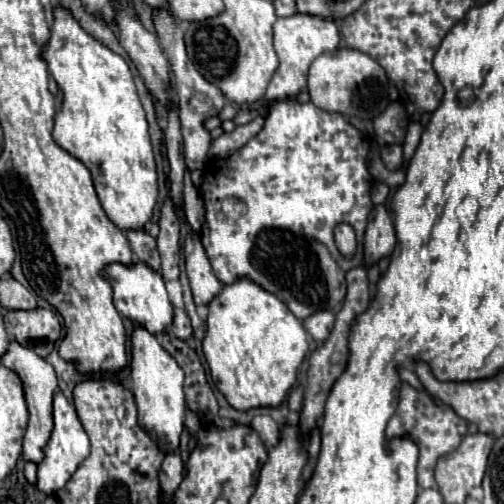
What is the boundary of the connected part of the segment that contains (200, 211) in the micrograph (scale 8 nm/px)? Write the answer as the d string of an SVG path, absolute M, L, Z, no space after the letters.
M186 168L186 174L184 174L184 212L186 212L186 218L192 226L192 230L200 232L200 226L202 226L202 220L204 220L204 202L202 202L198 190L194 188L192 180L190 180L188 168Z

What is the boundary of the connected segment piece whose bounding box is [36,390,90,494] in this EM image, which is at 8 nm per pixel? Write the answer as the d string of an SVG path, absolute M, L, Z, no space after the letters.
M56 390L56 394L54 394L54 430L48 440L48 446L44 448L44 458L38 464L38 480L36 480L38 490L42 490L44 494L54 494L56 490L60 490L70 480L70 476L76 472L80 462L88 458L88 454L90 454L90 442L76 416L76 408L68 402L68 398L60 390Z

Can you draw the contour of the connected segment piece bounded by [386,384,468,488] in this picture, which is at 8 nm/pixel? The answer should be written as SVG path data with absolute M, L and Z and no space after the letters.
M402 384L402 392L400 392L400 404L394 412L394 416L388 422L388 430L386 436L394 438L394 436L402 436L408 434L420 448L420 462L418 462L418 486L420 488L434 488L436 480L434 480L434 468L440 456L456 450L456 446L462 442L462 436L468 434L468 422L464 418L460 418L450 406L436 406L434 400L426 394L426 392L418 392L408 384Z

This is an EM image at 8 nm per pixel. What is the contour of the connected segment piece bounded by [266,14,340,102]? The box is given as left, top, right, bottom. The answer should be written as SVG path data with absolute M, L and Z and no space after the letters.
M296 14L292 18L278 18L274 24L274 50L280 58L280 66L270 78L266 98L272 100L286 100L294 98L300 90L306 88L306 74L308 66L312 64L314 58L318 58L322 52L336 50L340 42L338 28L334 22L326 22L318 16L308 16L308 14Z

